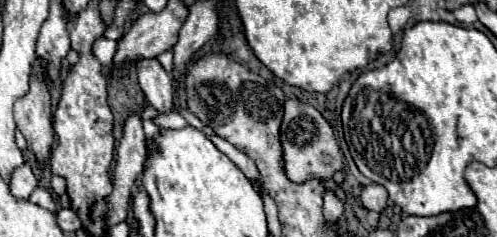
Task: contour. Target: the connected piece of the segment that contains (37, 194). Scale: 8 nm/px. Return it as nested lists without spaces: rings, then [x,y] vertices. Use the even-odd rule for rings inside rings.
[[[37,187],[37,189],[31,193],[29,201],[35,203],[35,205],[39,205],[39,207],[45,207],[45,209],[49,209],[49,211],[57,211],[57,205],[55,205],[51,193],[45,191],[45,189],[41,189],[41,187]]]

